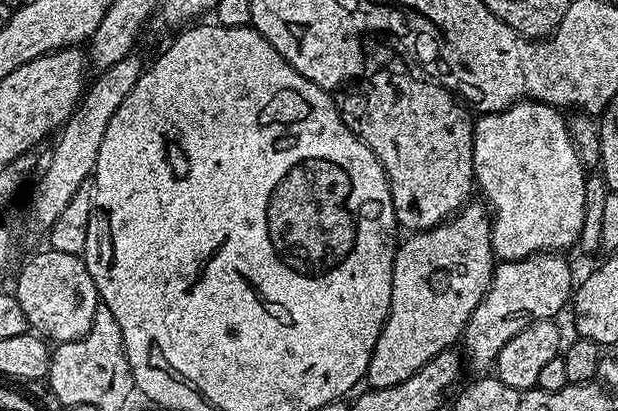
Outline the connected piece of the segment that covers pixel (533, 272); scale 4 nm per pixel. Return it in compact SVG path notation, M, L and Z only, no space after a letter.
M535 253L532 257L526 257L520 261L499 261L495 266L495 273L491 276L491 285L481 303L477 303L477 311L469 319L461 338L461 345L467 348L469 365L479 371L487 371L494 366L497 355L517 331L529 327L534 321L546 321L558 318L558 313L563 308L568 308L573 297L573 281L571 285L571 265L566 261L566 256L554 253Z

